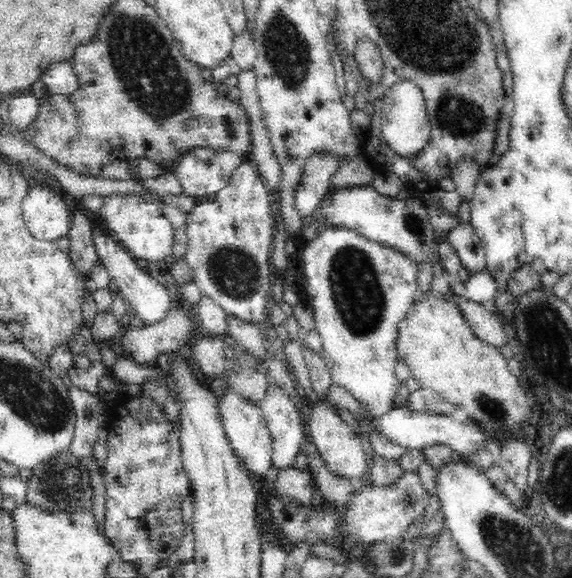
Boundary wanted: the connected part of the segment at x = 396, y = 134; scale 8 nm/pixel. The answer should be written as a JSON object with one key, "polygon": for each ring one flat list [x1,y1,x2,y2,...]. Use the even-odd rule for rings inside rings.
{"polygon":[[397,82,387,92,385,104,382,134,389,147,403,157,414,156,425,149,431,137,432,122,421,88,415,82]]}

